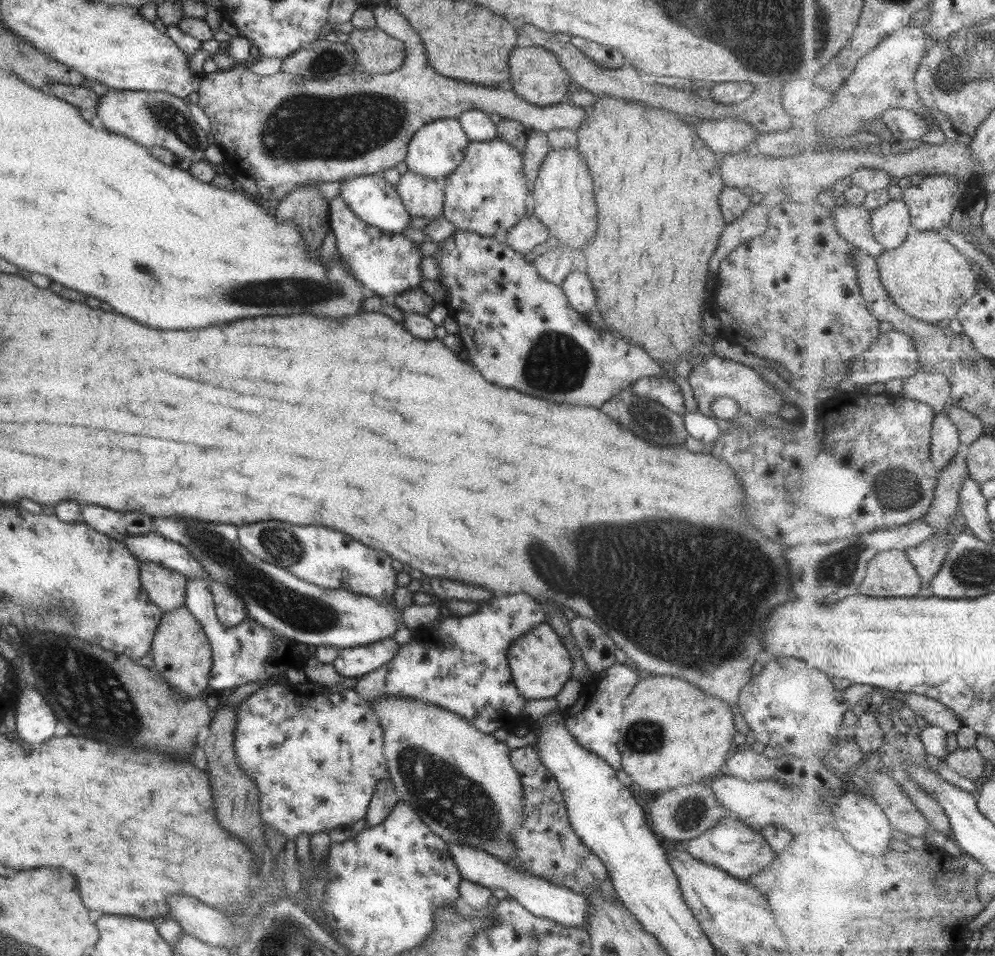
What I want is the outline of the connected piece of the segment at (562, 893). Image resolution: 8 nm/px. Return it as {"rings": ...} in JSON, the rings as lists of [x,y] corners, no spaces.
{"rings":[[[449,843],[448,851],[461,879],[477,883],[490,891],[496,888],[497,890],[504,890],[507,897],[515,899],[533,916],[550,920],[565,928],[579,927],[583,929],[586,926],[592,906],[587,902],[584,895],[577,894],[565,888],[564,885],[555,885],[542,878],[517,872],[513,866],[509,866],[501,860],[495,860],[496,856],[491,853],[471,845]]]}

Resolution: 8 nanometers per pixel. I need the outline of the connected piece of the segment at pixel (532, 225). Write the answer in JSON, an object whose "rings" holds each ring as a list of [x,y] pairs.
{"rings":[[[523,215],[523,218],[507,230],[505,243],[514,252],[525,255],[533,248],[550,242],[548,230],[536,219],[535,216]]]}

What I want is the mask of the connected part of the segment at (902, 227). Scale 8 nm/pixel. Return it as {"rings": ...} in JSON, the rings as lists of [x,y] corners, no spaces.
{"rings":[[[901,198],[870,211],[873,236],[886,250],[897,249],[915,231],[907,203]]]}

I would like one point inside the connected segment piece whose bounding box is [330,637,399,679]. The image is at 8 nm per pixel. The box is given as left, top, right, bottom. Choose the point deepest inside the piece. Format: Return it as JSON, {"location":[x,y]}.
{"location":[353,662]}

